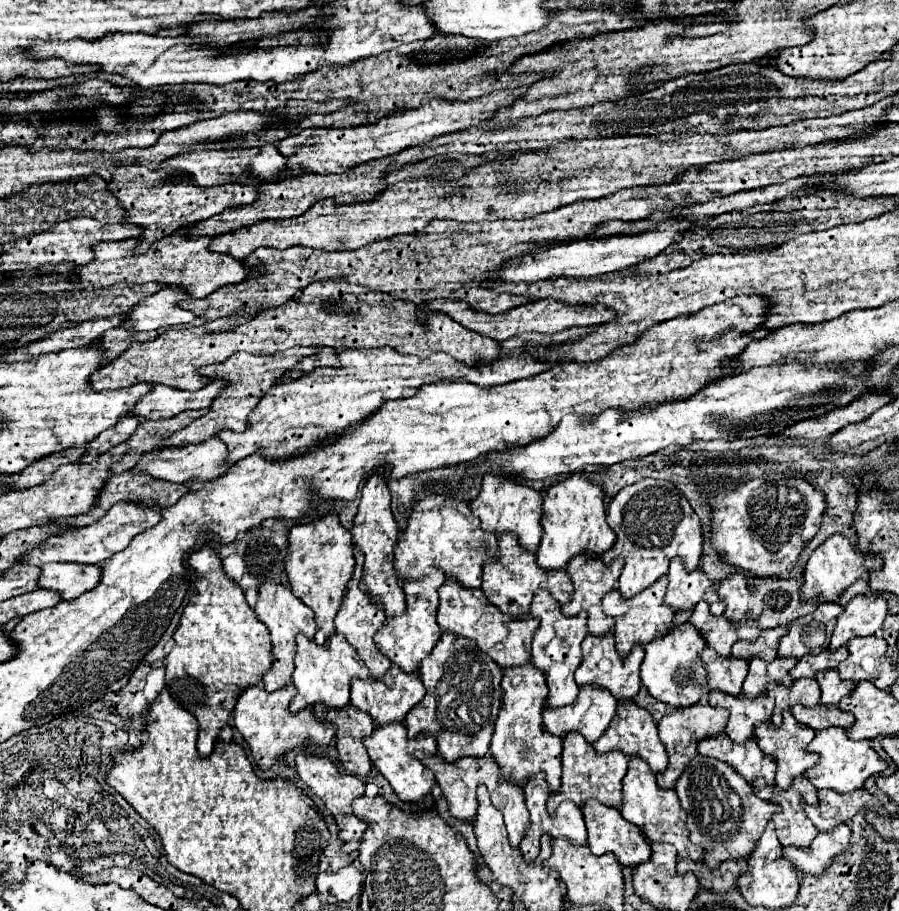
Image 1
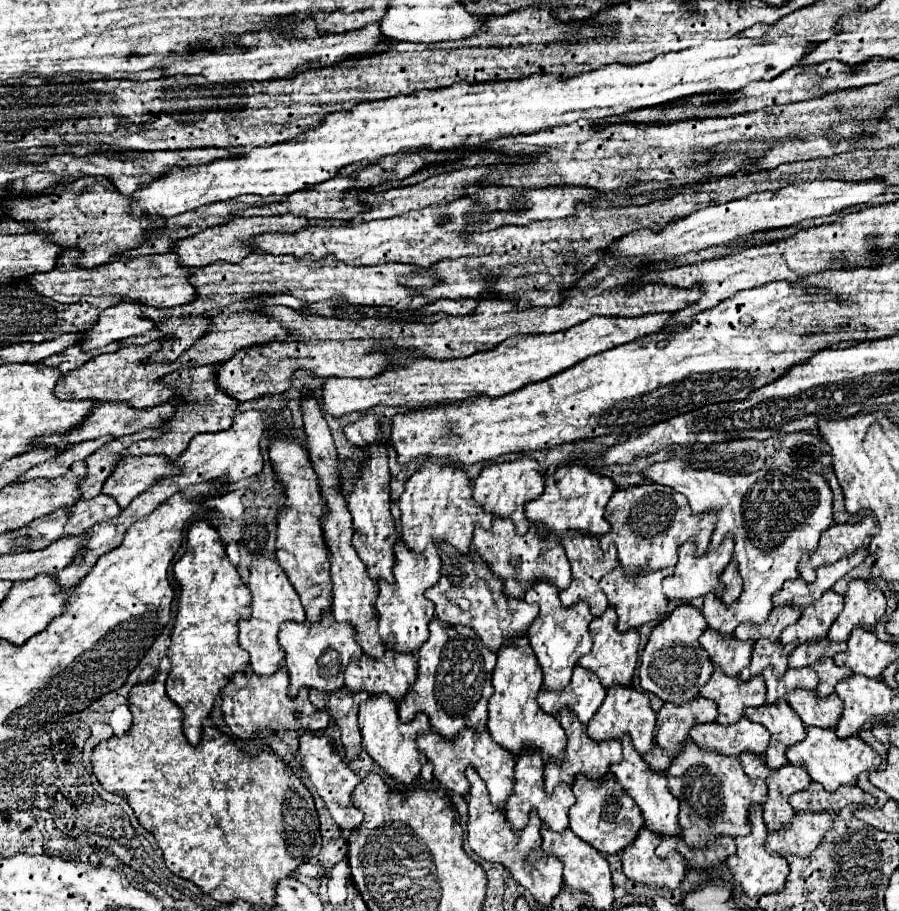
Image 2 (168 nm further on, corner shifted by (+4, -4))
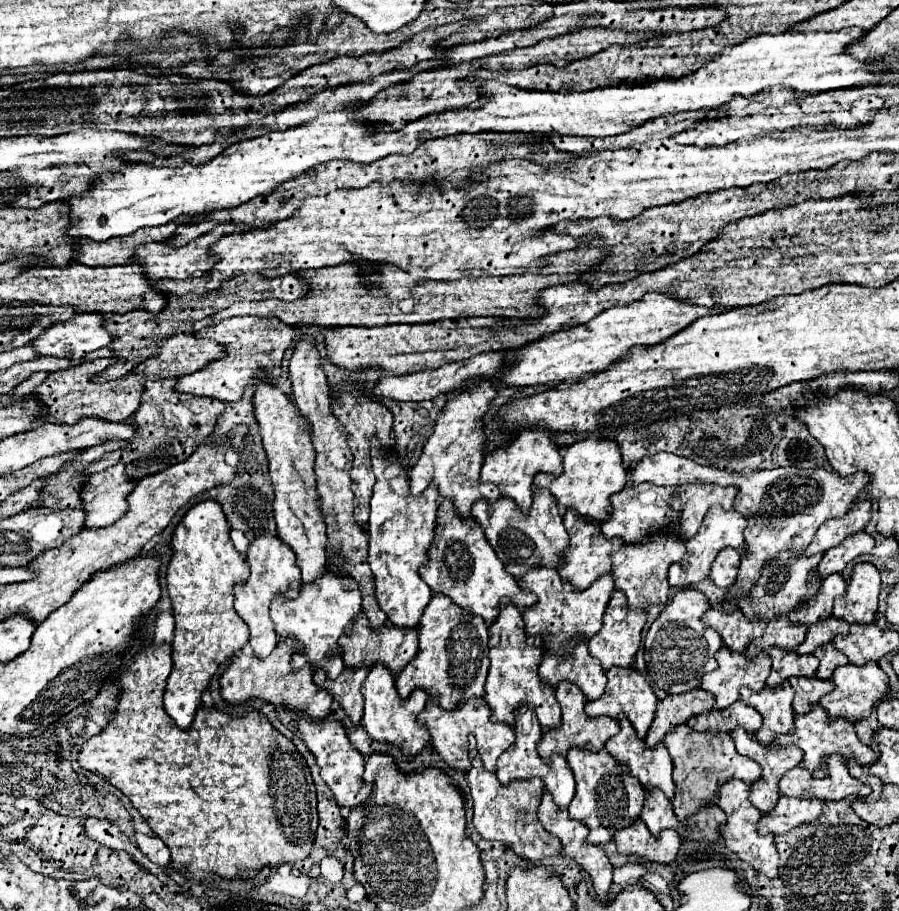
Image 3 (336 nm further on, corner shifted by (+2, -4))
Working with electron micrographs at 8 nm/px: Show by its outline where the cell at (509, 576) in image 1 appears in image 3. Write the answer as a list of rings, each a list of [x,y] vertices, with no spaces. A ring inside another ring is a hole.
[[[534,490],[534,500],[528,514],[524,514],[514,500],[508,500],[506,496],[500,496],[494,504],[490,504],[486,498],[480,498],[472,504],[472,516],[482,524],[488,542],[496,550],[498,558],[506,564],[506,570],[516,576],[516,580],[536,566],[558,568],[562,564],[562,552],[568,546],[568,532],[562,524],[562,516],[552,492]]]

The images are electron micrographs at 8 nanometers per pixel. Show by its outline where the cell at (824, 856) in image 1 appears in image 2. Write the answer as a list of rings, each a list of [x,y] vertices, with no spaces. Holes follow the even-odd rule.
[[[796,812],[794,822],[784,828],[784,832],[770,834],[766,840],[768,852],[776,852],[780,856],[810,856],[822,842],[824,834],[832,828],[830,814],[810,814],[810,812]]]

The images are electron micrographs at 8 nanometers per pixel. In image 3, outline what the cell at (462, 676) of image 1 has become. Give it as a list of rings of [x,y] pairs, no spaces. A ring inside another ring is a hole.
[[[432,594],[430,604],[426,606],[426,610],[420,618],[418,632],[420,632],[418,656],[414,660],[410,660],[410,664],[406,664],[406,668],[396,678],[396,688],[398,688],[398,694],[402,696],[402,700],[408,698],[414,688],[424,688],[430,696],[438,698],[442,708],[452,710],[460,702],[484,694],[484,684],[486,684],[490,660],[488,660],[488,626],[480,616],[464,612],[444,594]]]

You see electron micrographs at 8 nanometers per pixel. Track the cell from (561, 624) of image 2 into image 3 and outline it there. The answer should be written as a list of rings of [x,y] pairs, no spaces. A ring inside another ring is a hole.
[[[540,566],[526,572],[520,580],[520,586],[526,590],[532,590],[538,596],[538,602],[532,608],[526,608],[522,612],[530,644],[534,642],[536,636],[542,636],[544,648],[554,650],[558,656],[566,656],[576,646],[578,636],[592,638],[602,628],[602,616],[606,612],[608,600],[614,590],[614,576],[612,572],[608,572],[600,576],[590,588],[576,590],[570,582],[560,578],[556,568]]]

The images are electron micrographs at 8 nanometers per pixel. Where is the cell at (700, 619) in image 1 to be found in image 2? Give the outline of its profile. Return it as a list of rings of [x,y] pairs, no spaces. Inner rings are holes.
[[[672,458],[672,460],[652,464],[650,468],[644,470],[644,476],[656,484],[670,486],[676,492],[684,494],[688,498],[694,514],[706,514],[706,512],[716,514],[716,528],[712,532],[708,552],[716,550],[726,536],[734,540],[732,562],[738,564],[738,572],[744,580],[744,592],[740,594],[738,602],[732,606],[724,606],[724,602],[718,600],[716,596],[706,596],[704,606],[702,606],[702,614],[708,622],[708,628],[718,632],[720,636],[732,636],[732,632],[740,624],[762,626],[772,610],[772,600],[770,600],[772,594],[786,580],[794,580],[800,576],[800,572],[798,572],[800,558],[806,552],[812,554],[818,548],[820,534],[832,526],[832,490],[824,482],[822,476],[810,474],[806,470],[794,470],[790,466],[782,466],[776,470],[758,470],[754,474],[744,474],[744,476],[742,474],[728,476],[728,474],[718,474],[712,470],[694,470],[684,460]]]

